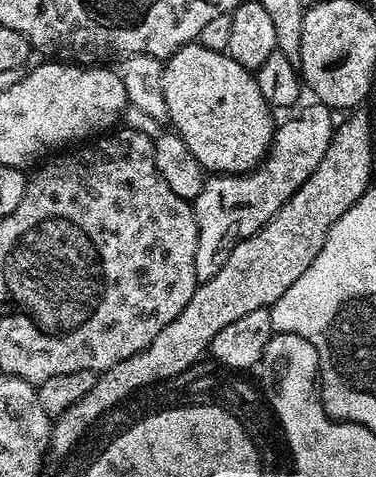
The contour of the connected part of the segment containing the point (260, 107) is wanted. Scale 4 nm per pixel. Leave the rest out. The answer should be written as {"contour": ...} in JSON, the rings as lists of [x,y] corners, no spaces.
{"contour":[[[194,41],[166,59],[163,79],[170,125],[175,125],[174,133],[189,144],[204,171],[215,176],[245,174],[266,158],[276,123],[271,122],[272,107],[261,96],[252,71],[241,68],[227,53],[218,54]]]}

